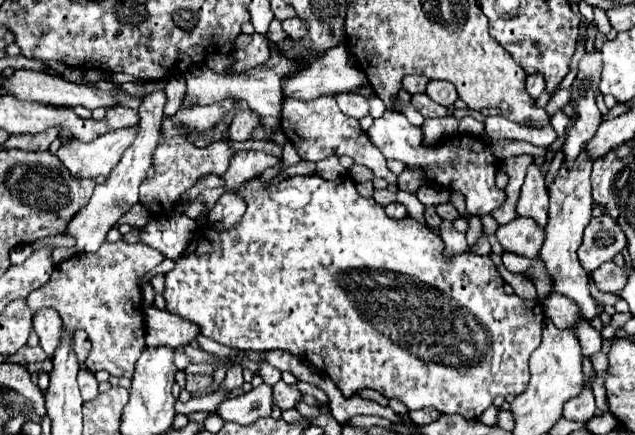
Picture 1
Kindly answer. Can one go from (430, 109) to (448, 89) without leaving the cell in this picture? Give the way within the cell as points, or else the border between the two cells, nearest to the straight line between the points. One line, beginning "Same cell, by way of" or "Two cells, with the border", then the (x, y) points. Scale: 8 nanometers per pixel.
Two cells, with the border (426, 93), (432, 100), (438, 102), (438, 104), (442, 104), (442, 106), (446, 106), (446, 108), (451, 109)

